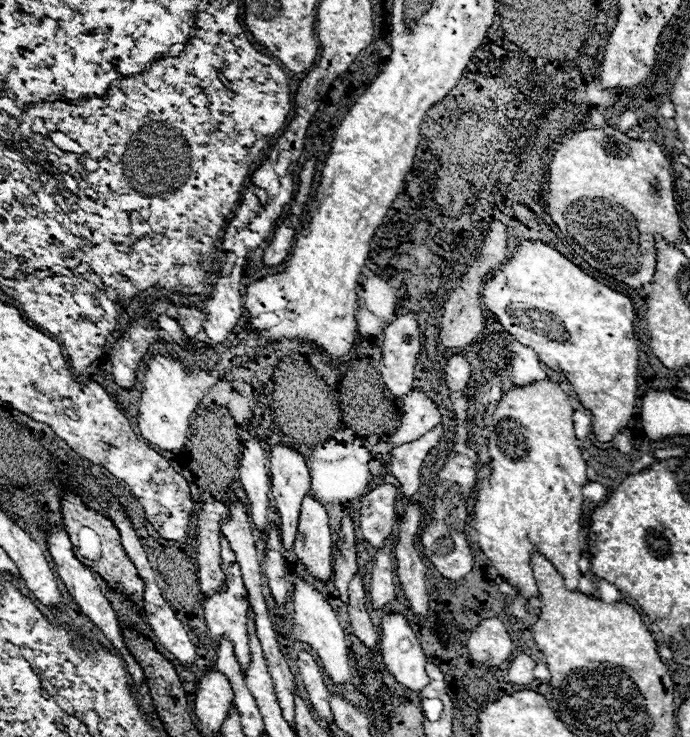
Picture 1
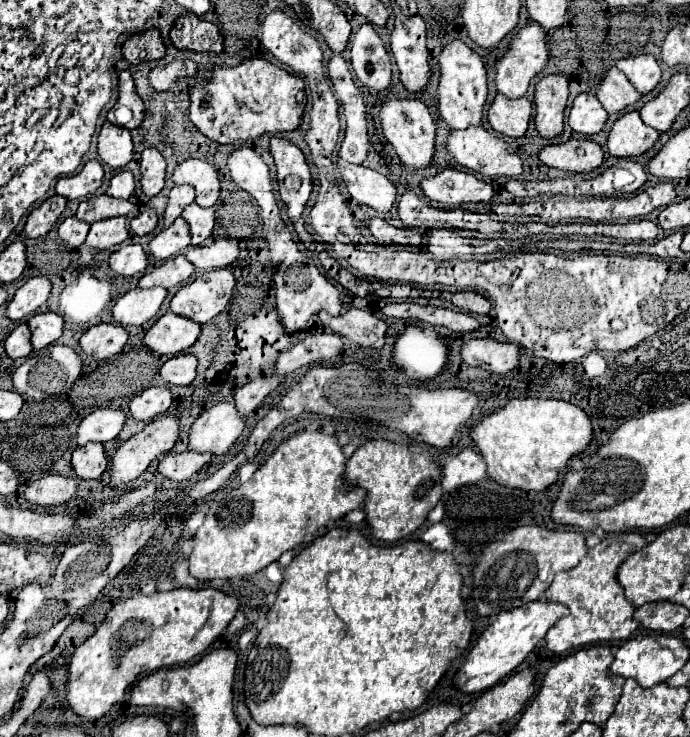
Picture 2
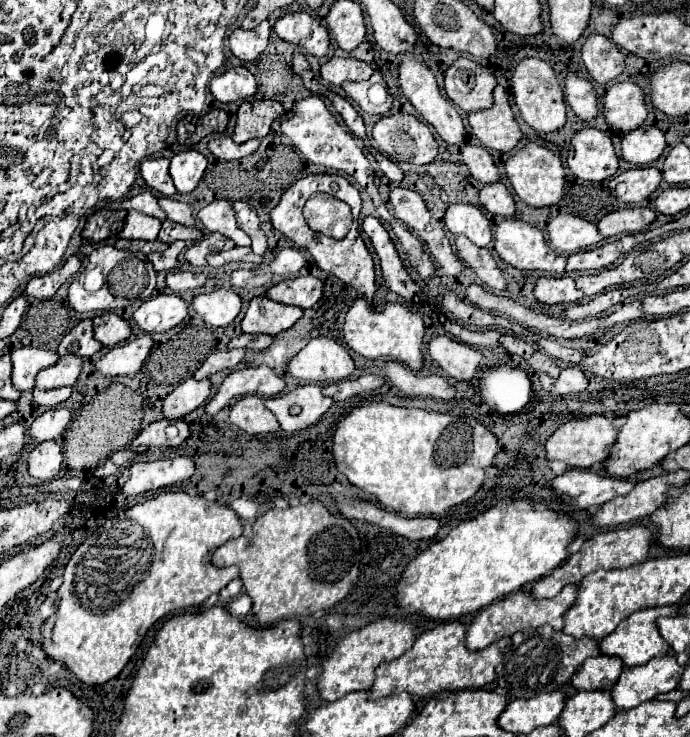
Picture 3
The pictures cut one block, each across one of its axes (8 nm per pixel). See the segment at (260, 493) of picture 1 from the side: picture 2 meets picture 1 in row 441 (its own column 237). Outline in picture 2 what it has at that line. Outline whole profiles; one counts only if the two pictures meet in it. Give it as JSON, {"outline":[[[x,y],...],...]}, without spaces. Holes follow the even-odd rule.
{"outline":[[[214,240],[202,248],[192,248],[184,254],[200,272],[216,270],[232,264],[238,258],[238,244],[232,240]]]}

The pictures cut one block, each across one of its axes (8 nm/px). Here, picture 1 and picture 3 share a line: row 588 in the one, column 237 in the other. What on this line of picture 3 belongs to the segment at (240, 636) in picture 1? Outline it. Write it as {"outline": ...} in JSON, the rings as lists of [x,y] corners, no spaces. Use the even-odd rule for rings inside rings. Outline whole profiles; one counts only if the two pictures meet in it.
{"outline":[[[214,200],[198,212],[200,222],[208,232],[218,232],[236,242],[236,246],[250,246],[250,238],[242,232],[234,218],[234,208],[230,200]]]}

